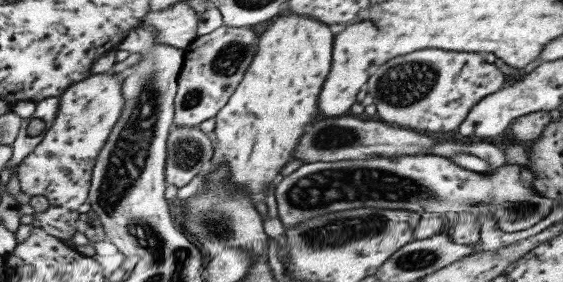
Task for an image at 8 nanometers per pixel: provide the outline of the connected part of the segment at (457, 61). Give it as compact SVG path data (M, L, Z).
M420 49L380 65L366 83L367 102L386 123L418 131L450 131L464 121L480 99L502 88L504 75L478 53Z

